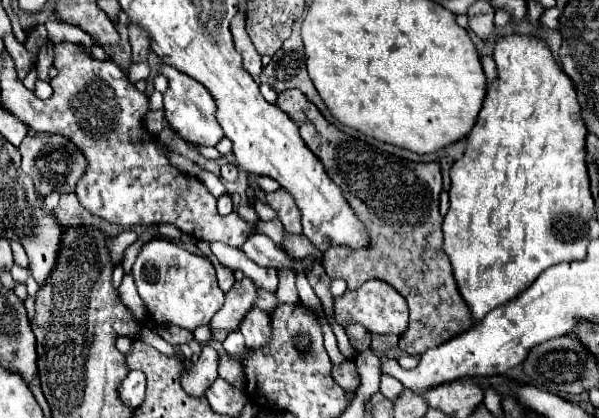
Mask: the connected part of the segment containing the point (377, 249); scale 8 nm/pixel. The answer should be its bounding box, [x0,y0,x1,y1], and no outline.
[277,90,473,354]

